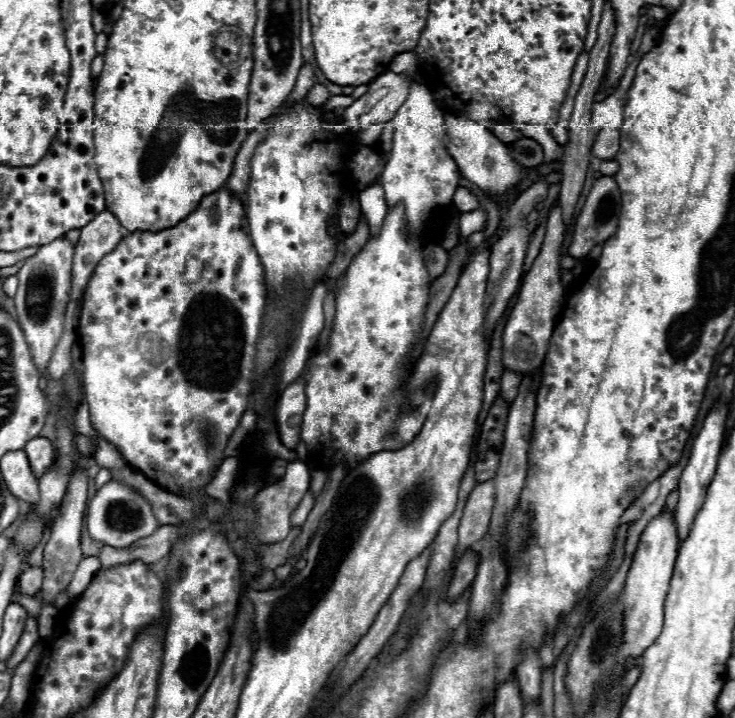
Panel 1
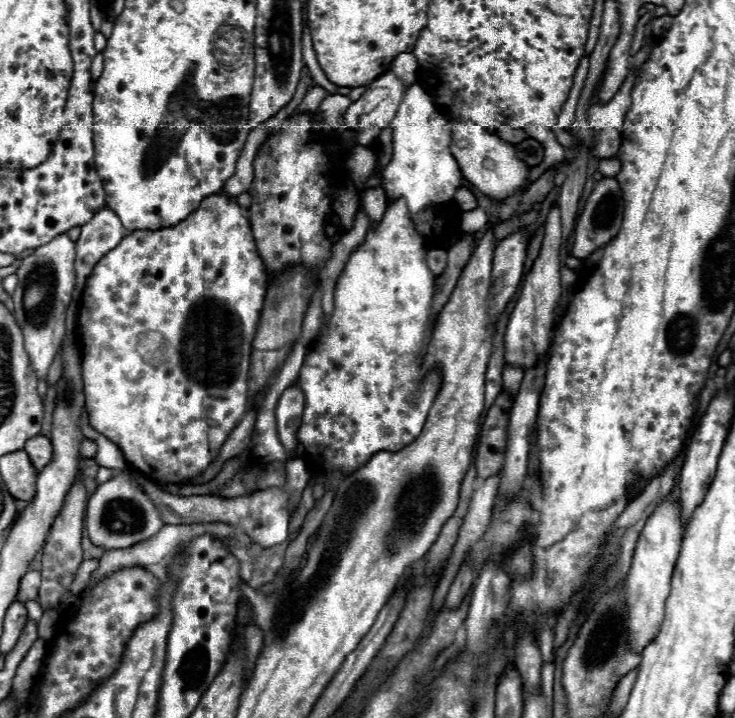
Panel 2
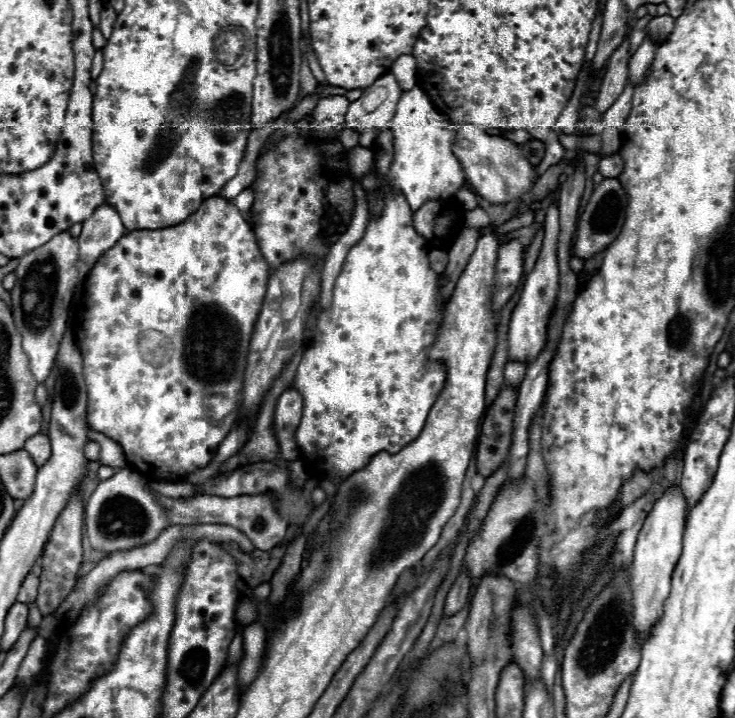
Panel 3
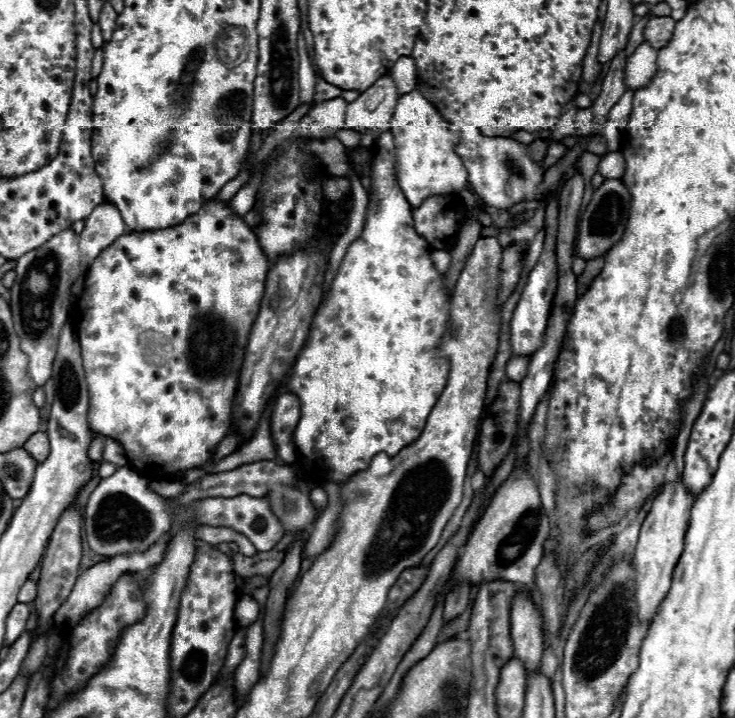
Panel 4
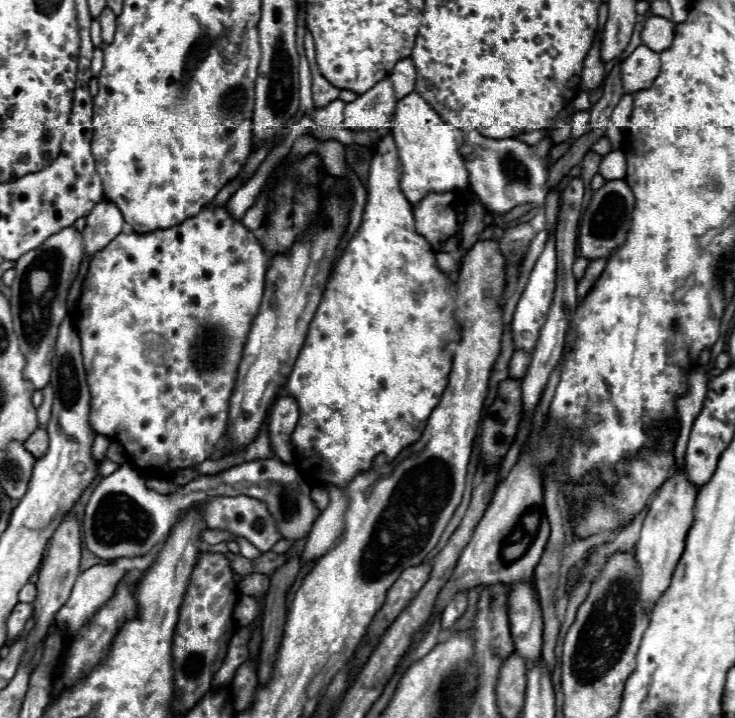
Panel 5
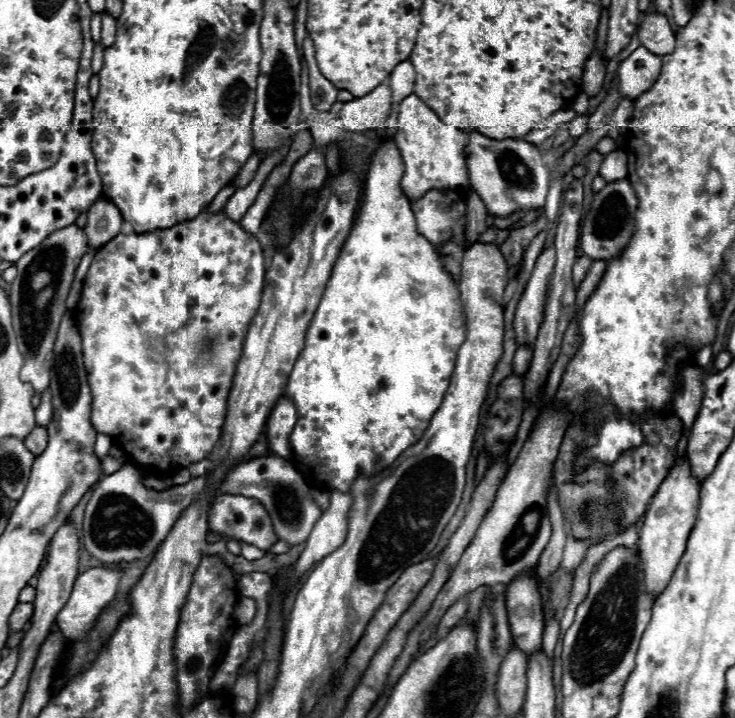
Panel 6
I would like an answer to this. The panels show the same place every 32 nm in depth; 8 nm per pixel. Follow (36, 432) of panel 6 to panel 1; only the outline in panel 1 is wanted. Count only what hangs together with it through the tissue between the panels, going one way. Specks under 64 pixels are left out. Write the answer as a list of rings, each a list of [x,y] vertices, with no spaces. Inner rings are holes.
[[[32,438],[24,446],[24,452],[28,456],[28,462],[30,462],[30,468],[32,468],[32,474],[36,476],[36,480],[40,480],[42,474],[46,474],[46,470],[50,470],[50,466],[54,464],[54,458],[56,458],[54,446],[48,438]]]

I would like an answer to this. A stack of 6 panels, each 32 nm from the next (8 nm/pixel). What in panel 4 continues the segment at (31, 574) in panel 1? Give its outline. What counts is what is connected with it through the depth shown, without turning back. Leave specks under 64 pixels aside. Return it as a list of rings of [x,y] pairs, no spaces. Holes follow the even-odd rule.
[[[28,578],[28,580],[24,582],[24,586],[20,588],[20,592],[18,592],[18,600],[30,604],[34,598],[36,598],[36,582]]]

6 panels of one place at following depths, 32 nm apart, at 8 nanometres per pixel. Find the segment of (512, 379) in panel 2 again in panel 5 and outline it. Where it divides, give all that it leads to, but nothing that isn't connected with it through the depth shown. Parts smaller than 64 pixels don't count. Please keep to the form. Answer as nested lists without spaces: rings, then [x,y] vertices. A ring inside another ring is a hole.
[[[516,352],[510,360],[510,366],[508,366],[508,376],[510,378],[518,378],[522,380],[526,376],[526,370],[528,370],[528,364],[530,364],[532,356],[528,352]]]

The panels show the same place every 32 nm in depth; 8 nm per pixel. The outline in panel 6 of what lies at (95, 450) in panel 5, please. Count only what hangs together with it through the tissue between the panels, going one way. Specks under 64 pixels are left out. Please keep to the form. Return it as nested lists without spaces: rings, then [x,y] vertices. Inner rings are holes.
[[[97,434],[96,442],[94,445],[94,453],[99,458],[102,459],[109,452],[112,446],[112,437],[106,434]]]

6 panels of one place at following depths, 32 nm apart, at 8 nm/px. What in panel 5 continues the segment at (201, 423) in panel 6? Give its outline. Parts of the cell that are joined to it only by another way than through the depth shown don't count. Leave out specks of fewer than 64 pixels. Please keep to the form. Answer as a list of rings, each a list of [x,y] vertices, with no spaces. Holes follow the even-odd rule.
[[[204,206],[196,216],[184,220],[178,226],[166,230],[154,230],[144,234],[120,234],[110,242],[104,250],[100,250],[88,268],[84,278],[82,294],[76,306],[76,330],[82,342],[82,358],[86,370],[86,382],[90,386],[90,426],[96,434],[104,434],[116,442],[120,442],[128,454],[130,464],[140,470],[154,470],[160,476],[172,476],[178,470],[192,468],[208,460],[220,438],[226,434],[228,410],[230,410],[230,394],[234,390],[234,378],[238,374],[238,366],[242,360],[242,350],[252,326],[252,320],[258,314],[260,300],[264,294],[264,278],[268,270],[268,258],[258,242],[258,238],[240,222],[230,216],[230,212],[222,206]]]

